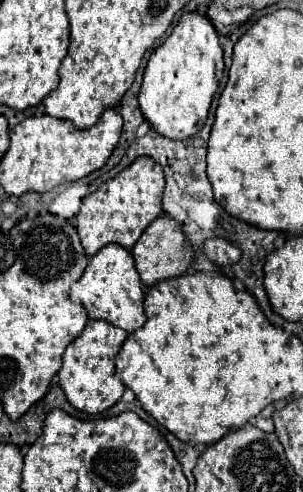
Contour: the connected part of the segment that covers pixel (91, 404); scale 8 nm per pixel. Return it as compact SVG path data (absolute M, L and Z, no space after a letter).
M89 321L83 333L65 349L63 367L59 369L59 387L75 409L95 415L107 411L121 399L125 385L115 371L115 355L119 353L125 337L127 331L121 331L111 323Z

